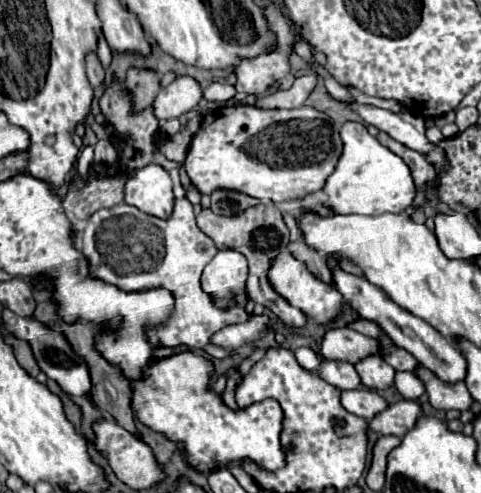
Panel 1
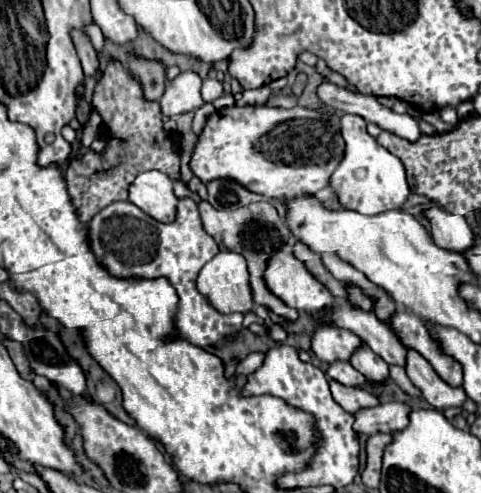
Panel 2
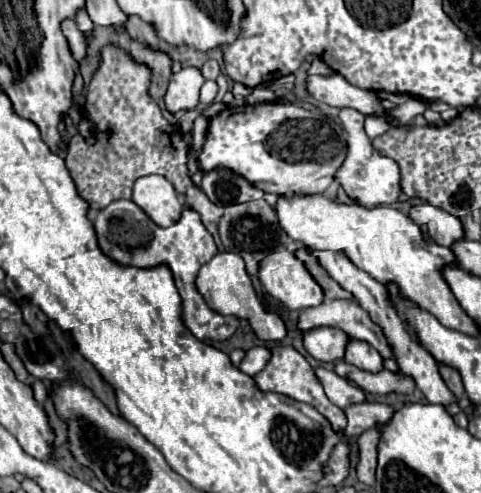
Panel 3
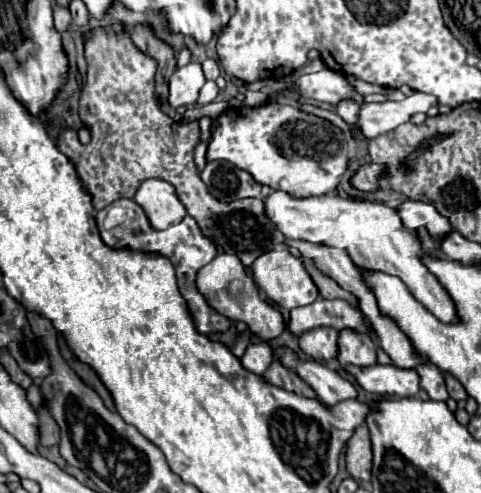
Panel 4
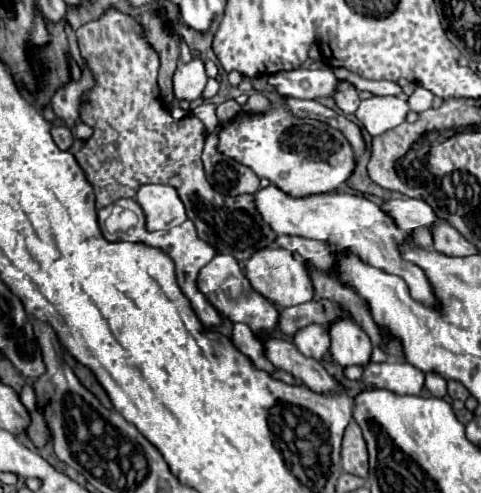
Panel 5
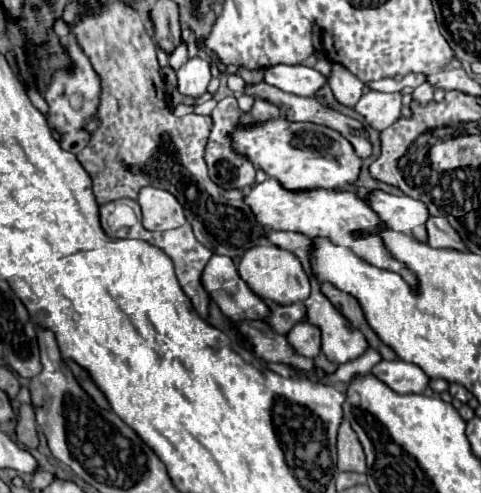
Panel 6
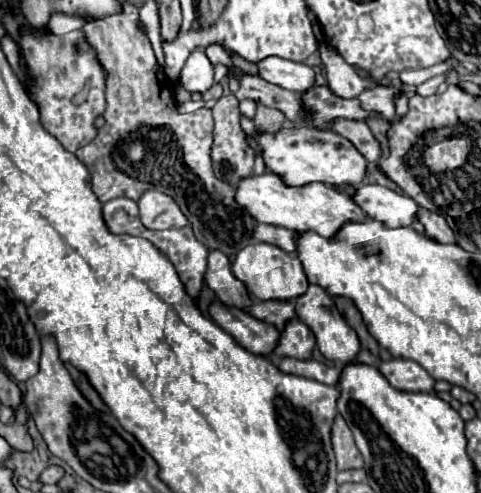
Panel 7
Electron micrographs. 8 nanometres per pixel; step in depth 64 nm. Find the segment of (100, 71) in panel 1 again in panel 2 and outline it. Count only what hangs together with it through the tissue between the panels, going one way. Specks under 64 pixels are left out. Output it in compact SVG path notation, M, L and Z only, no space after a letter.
M70 30L70 38L74 42L74 48L76 48L76 54L82 62L82 68L84 68L84 74L86 76L92 76L98 72L98 60L96 60L96 50L90 42L90 38L86 36L84 30Z

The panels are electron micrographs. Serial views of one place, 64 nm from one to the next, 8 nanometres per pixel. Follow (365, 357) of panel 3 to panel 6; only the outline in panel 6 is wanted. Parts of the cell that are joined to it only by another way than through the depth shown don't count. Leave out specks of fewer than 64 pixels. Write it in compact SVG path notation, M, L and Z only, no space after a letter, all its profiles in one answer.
M312 278L312 292L302 304L306 306L306 322L318 326L322 332L322 354L330 362L350 362L368 348L368 344L364 344L364 334L340 316L332 302L322 294L316 278Z

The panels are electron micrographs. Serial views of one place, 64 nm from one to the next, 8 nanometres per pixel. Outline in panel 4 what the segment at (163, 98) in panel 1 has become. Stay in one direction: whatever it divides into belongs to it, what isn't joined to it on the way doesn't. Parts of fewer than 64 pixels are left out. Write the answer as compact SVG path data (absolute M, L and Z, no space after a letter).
M190 62L182 68L176 68L176 72L170 78L170 106L192 106L198 100L198 92L204 86L204 82L206 78L198 62Z

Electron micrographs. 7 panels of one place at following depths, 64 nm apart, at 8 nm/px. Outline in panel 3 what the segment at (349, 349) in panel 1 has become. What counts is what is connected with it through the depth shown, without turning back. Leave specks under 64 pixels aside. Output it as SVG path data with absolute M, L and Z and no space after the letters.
M314 328L304 334L304 348L318 362L334 362L344 358L344 344L350 338L340 328Z

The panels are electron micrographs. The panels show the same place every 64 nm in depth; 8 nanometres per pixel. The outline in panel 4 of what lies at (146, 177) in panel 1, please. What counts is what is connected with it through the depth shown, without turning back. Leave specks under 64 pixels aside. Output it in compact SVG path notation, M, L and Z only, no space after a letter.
M152 178L142 182L134 200L144 208L154 230L164 230L170 224L178 224L186 216L186 208L176 196L174 186L164 180Z

